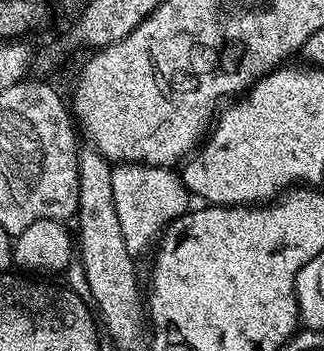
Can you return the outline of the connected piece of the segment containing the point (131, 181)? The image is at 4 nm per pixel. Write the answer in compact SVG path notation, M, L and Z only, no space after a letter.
M115 163L112 167L112 198L115 199L116 214L120 218L120 230L124 230L124 246L128 246L128 254L135 258L141 257L141 252L153 238L155 241L171 220L185 216L192 208L190 191L182 184L182 177L174 168L161 168L147 164Z

